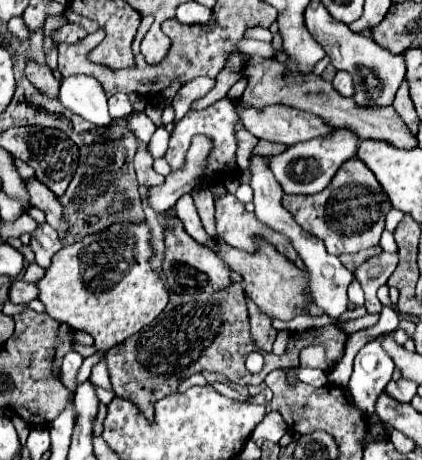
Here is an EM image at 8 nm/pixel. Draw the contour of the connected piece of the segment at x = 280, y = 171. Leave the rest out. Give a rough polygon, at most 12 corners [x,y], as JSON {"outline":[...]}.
{"outline":[[338,128],[272,158],[286,194],[316,194],[356,156],[358,134]]}

